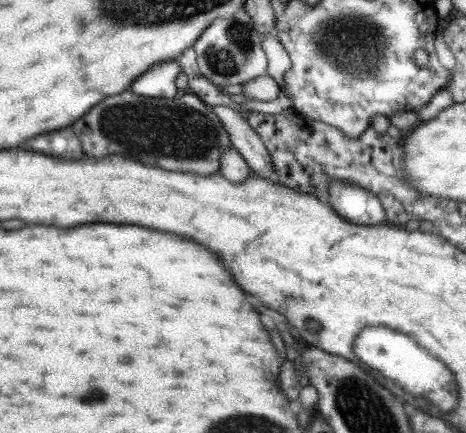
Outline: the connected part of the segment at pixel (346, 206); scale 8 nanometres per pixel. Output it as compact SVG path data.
M340 180L330 182L328 204L350 224L378 226L387 222L386 210L380 199L356 184L344 184Z

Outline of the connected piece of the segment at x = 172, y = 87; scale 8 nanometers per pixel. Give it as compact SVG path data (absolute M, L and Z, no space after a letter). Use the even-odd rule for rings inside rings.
M178 59L158 62L138 76L130 90L140 96L172 99L177 96L176 77L181 70Z

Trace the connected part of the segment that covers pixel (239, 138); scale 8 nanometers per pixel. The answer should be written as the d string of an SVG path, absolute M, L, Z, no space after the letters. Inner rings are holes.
M223 105L214 107L212 110L228 132L232 146L249 164L251 172L259 178L270 180L272 184L280 184L274 163L272 163L268 150L264 147L263 141L249 126L247 119L240 116L237 107Z

